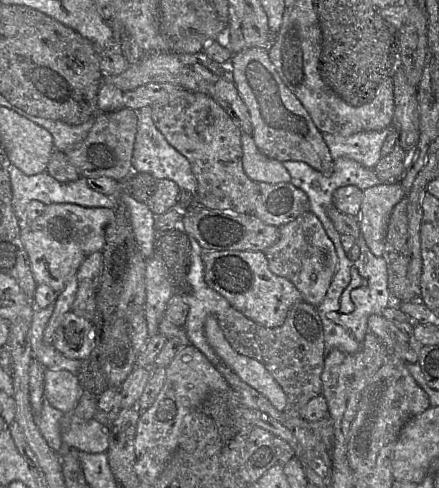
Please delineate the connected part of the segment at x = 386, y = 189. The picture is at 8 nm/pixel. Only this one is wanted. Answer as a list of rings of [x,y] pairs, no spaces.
[[[380,183],[363,191],[359,228],[366,246],[377,257],[383,255],[392,210],[404,197],[399,183]]]

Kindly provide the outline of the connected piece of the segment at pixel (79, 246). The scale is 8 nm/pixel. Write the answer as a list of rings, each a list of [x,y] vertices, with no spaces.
[[[51,203],[46,205],[44,212],[37,219],[22,224],[21,243],[36,285],[46,284],[56,291],[65,289],[72,281],[77,281],[76,272],[82,261],[91,253],[101,252],[105,227],[113,220],[114,215],[115,210],[109,208]]]

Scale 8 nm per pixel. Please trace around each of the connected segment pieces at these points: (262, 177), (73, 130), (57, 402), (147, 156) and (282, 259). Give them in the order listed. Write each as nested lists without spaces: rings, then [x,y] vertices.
[[[242,133],[242,163],[246,175],[254,182],[289,183],[291,176],[280,161],[263,154],[252,134]]]
[[[98,111],[86,122],[79,125],[68,125],[61,121],[44,119],[27,113],[22,114],[22,117],[48,130],[53,137],[54,148],[58,151],[66,152],[87,136],[94,125],[97,115],[100,113],[102,112]]]
[[[45,368],[43,380],[44,398],[51,408],[65,414],[76,408],[85,390],[78,374]]]
[[[143,107],[138,112],[139,131],[134,145],[132,168],[134,173],[147,173],[155,178],[168,179],[175,182],[178,187],[194,201],[196,183],[191,172],[188,159],[172,147],[152,120],[152,108]]]
[[[311,211],[279,227],[280,235],[275,244],[265,252],[268,268],[272,273],[290,281],[301,299],[314,307],[322,303],[338,270],[337,254],[323,225]]]

